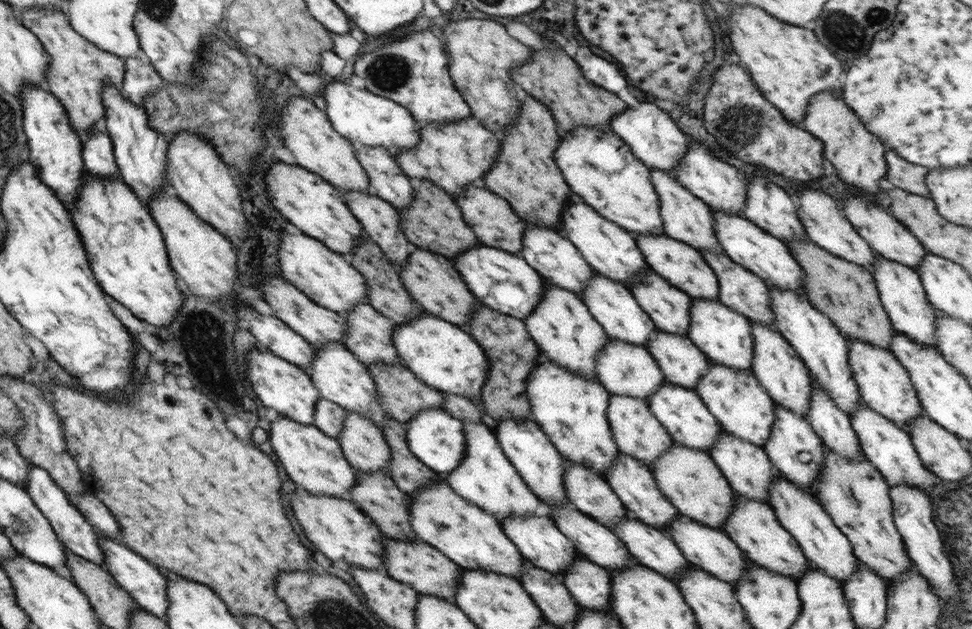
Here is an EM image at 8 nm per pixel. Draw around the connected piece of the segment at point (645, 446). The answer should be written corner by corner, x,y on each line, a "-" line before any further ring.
611,394
607,418
619,452
637,458
648,467
652,467
652,463
673,443
670,434
652,415
644,399

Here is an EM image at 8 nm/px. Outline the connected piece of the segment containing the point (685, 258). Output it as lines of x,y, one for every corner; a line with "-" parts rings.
665,233
634,235
636,244
644,255
645,261
649,264
649,268
658,272
664,280
672,282
672,286
680,288
682,292
686,292
688,296
694,296
694,298
719,298
719,282
716,273
698,250
685,242
670,238

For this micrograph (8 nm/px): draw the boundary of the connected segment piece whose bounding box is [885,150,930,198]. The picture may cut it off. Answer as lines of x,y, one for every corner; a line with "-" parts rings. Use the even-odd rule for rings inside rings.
892,150
885,154
887,164
887,173
885,178
888,179
896,188
902,188
907,193
920,194
930,198
930,192
924,184
924,178
928,174
928,168
918,166
900,158
900,155

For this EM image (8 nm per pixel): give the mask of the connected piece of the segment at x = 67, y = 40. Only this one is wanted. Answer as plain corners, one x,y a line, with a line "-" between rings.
28,7
21,10
21,16
22,24
38,37
44,50
50,55
45,87
68,110
73,129
84,134
90,133
92,129
100,129
106,116
103,86
114,85
121,90
126,75
126,60
107,50
100,50
100,47
84,38
73,29
61,10

